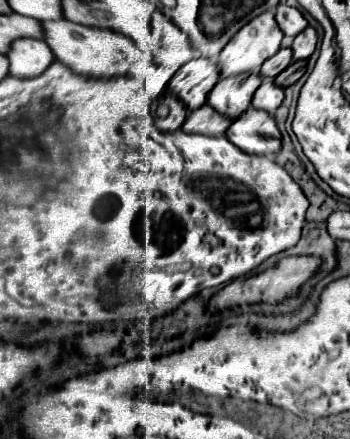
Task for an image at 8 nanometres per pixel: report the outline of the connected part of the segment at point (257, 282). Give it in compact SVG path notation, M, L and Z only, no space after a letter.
M290 256L290 258L282 258L276 266L272 266L270 270L262 272L262 274L254 274L248 280L236 280L232 284L228 284L226 288L222 288L214 298L212 298L212 308L214 310L222 310L234 304L252 304L252 302L270 302L276 304L280 302L284 296L296 292L300 288L300 284L304 284L320 266L320 260L314 256Z

